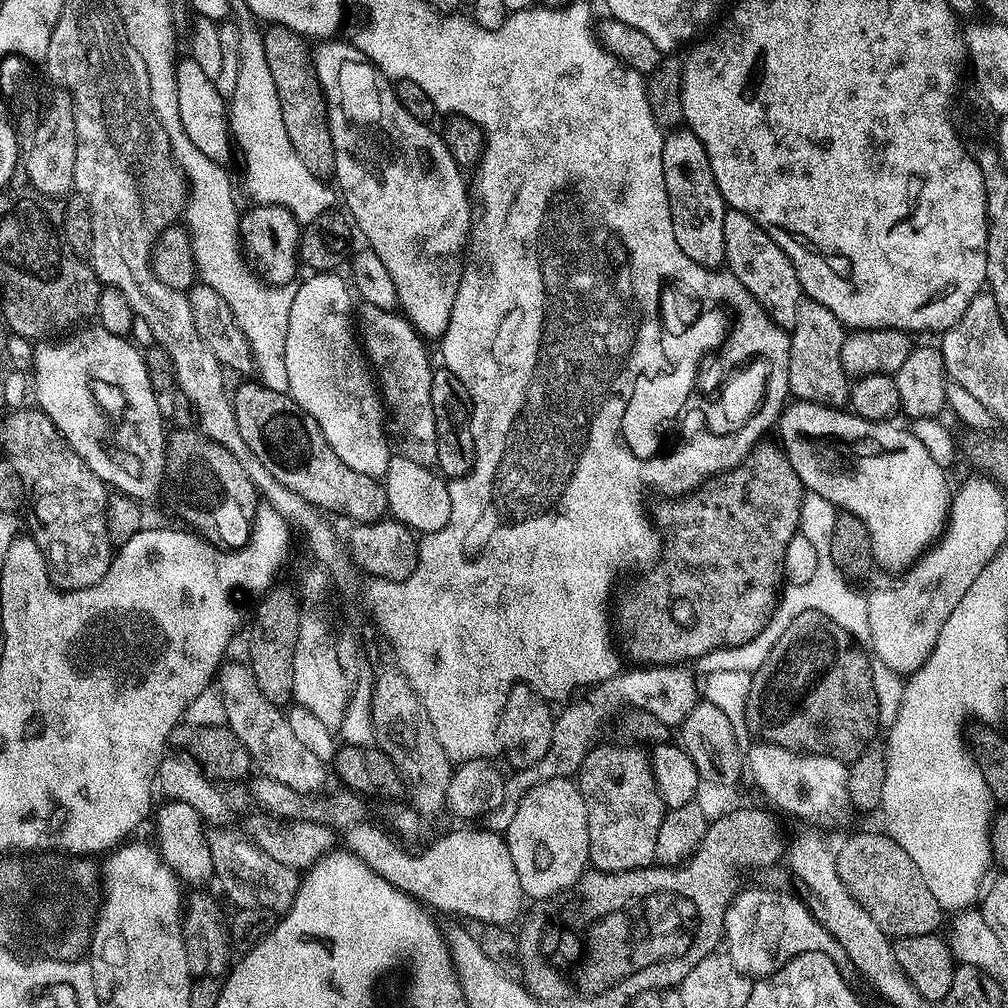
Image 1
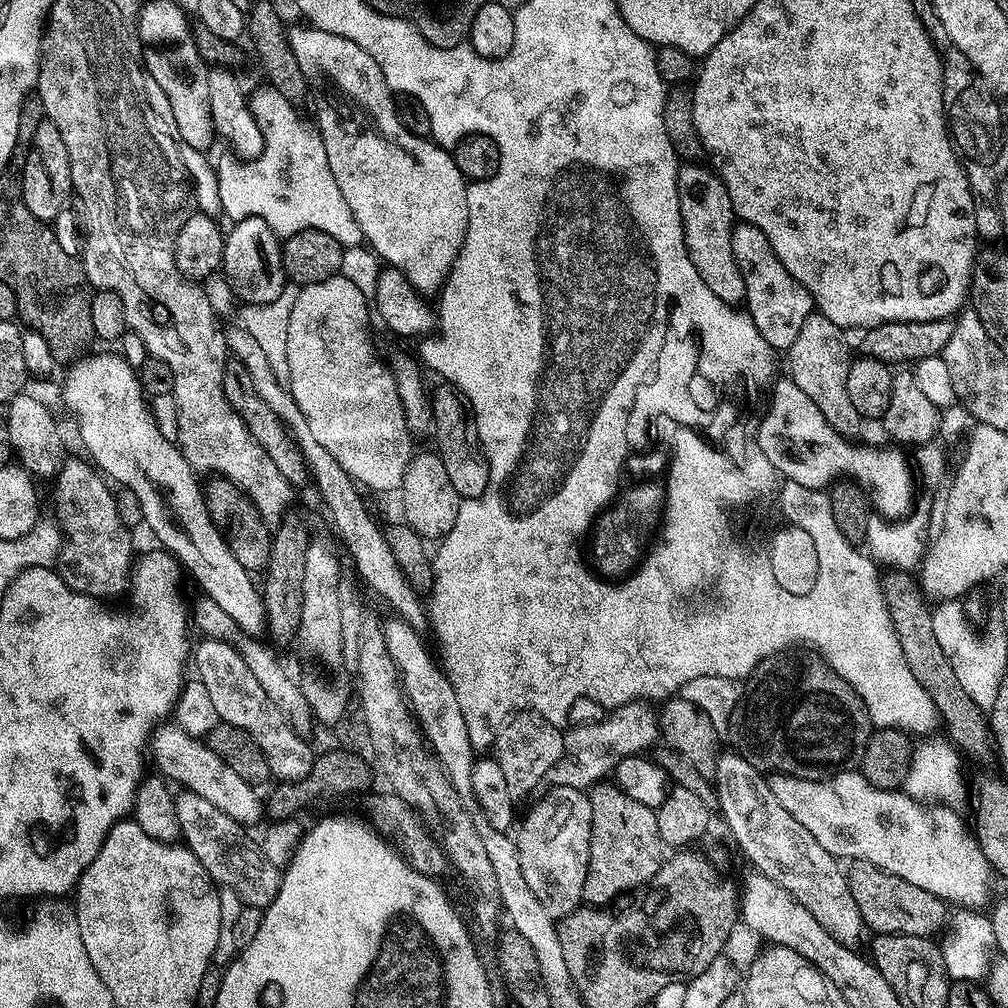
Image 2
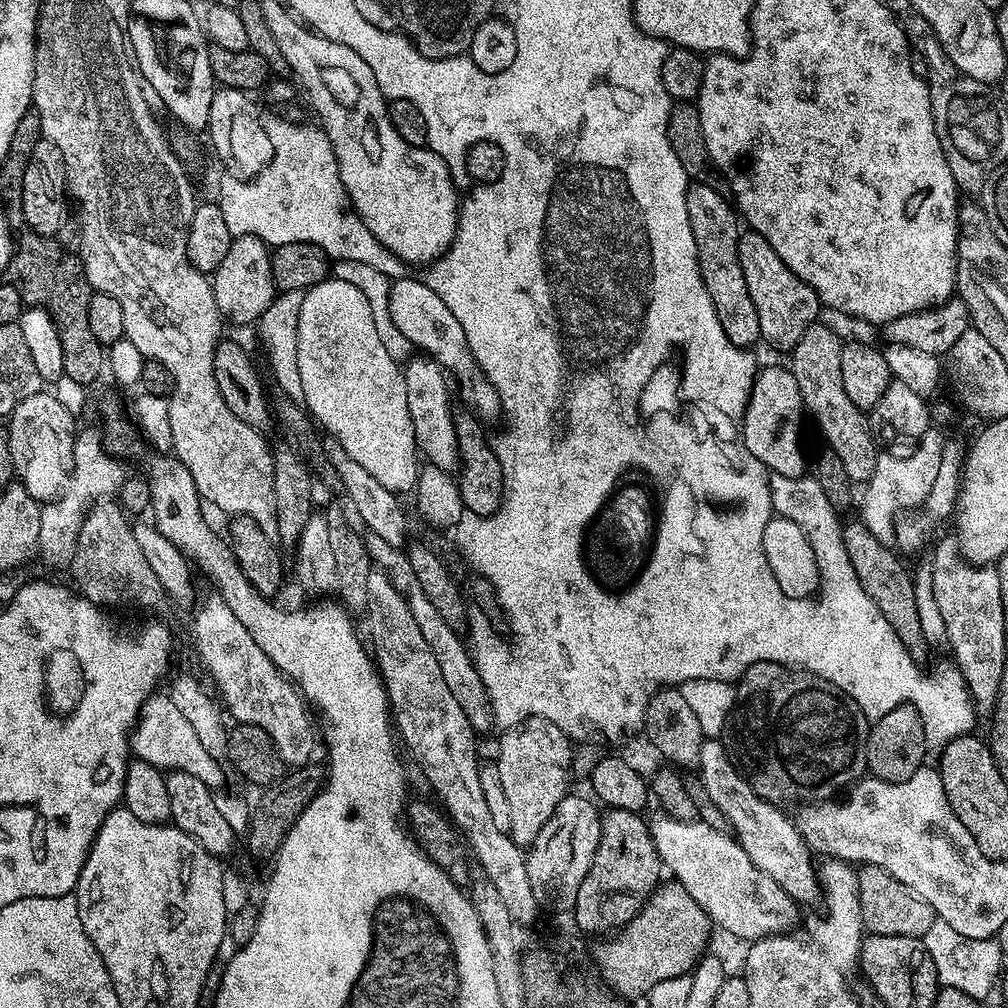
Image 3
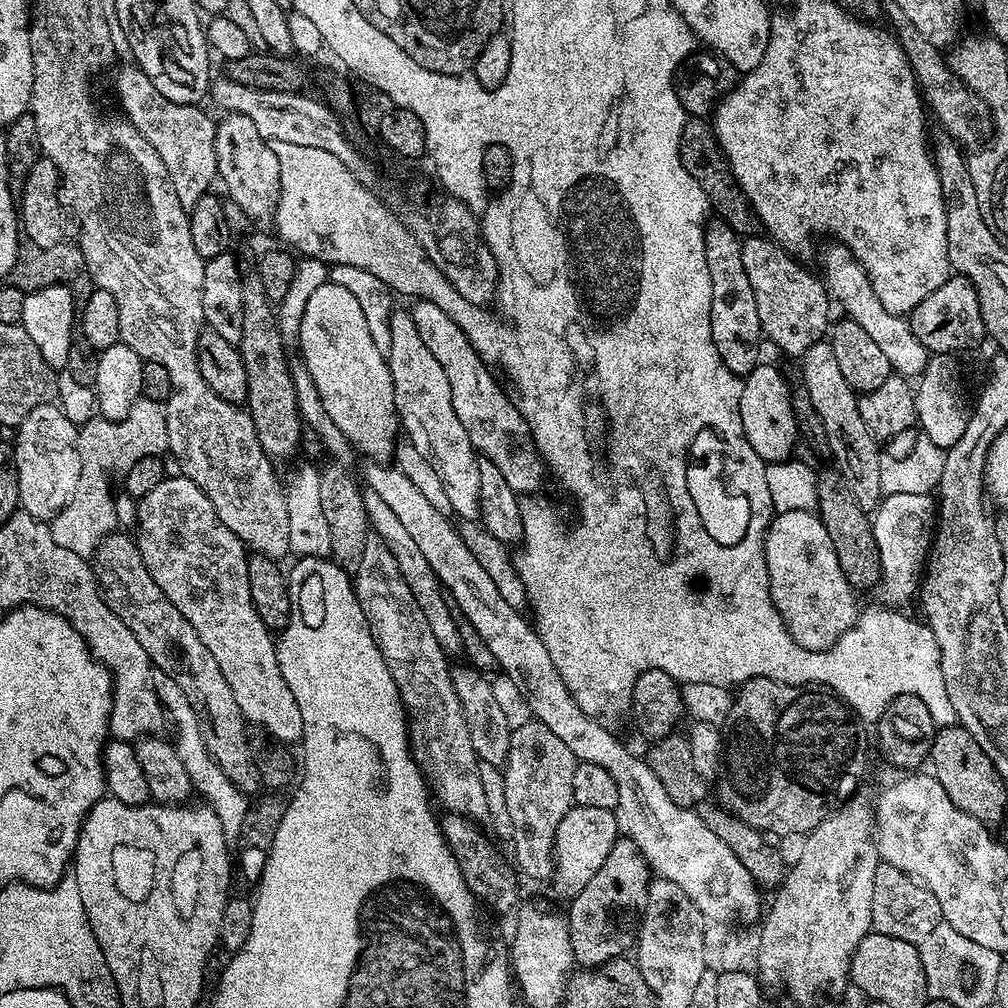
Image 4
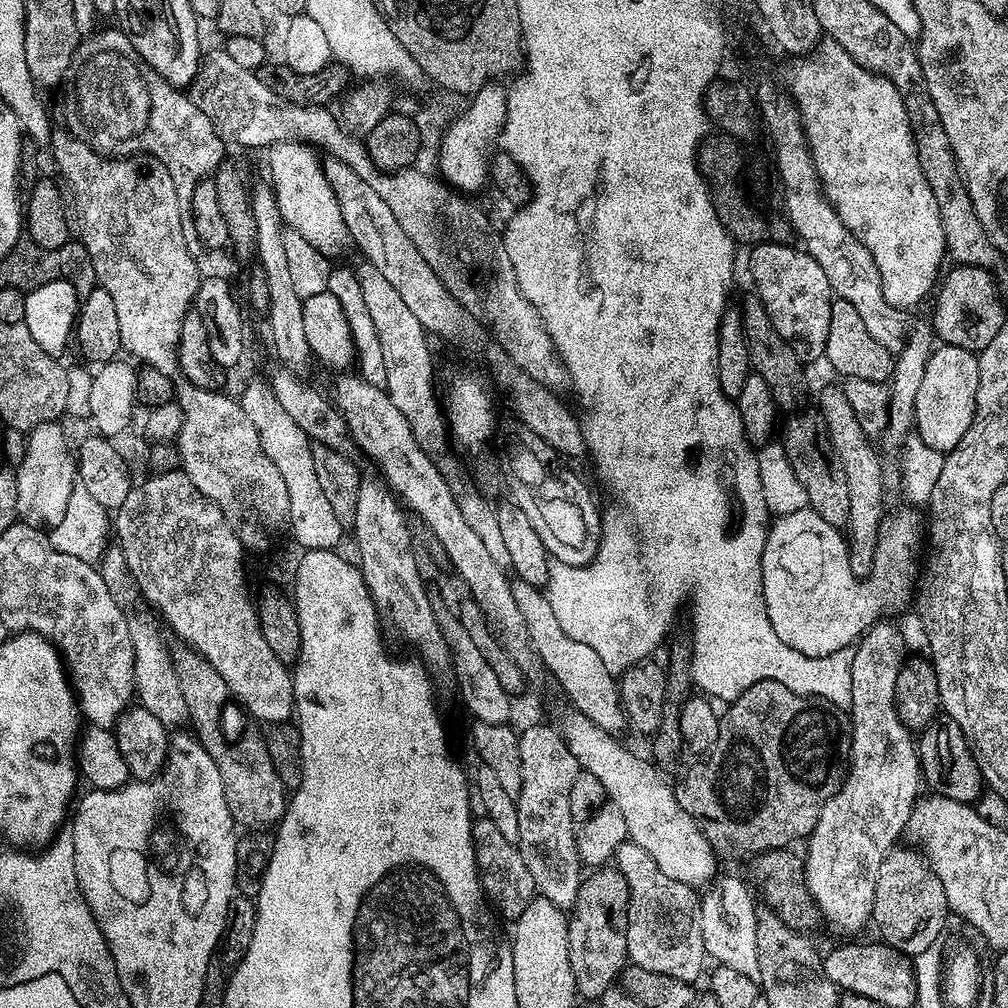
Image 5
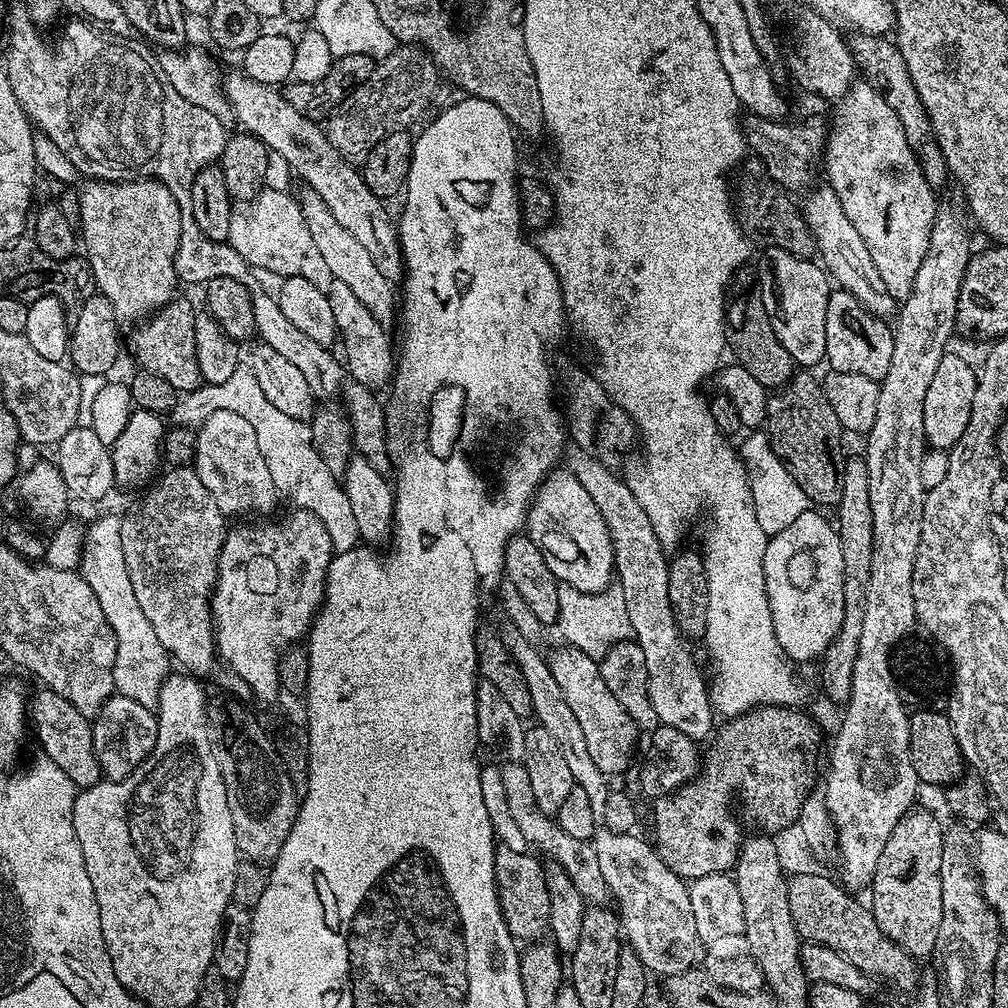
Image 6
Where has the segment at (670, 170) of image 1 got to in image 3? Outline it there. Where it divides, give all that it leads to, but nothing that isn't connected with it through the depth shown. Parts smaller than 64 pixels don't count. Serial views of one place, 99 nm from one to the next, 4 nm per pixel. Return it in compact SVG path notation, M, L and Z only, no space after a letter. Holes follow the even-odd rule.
M708 182L691 183L688 206L692 225L696 231L700 256L704 261L704 277L709 289L706 294L710 294L710 302L714 302L714 310L718 314L718 322L722 322L722 330L725 331L726 338L738 348L751 349L752 343L760 340L760 327L758 310L754 310L750 290L746 290L742 262L738 262L738 238L742 231L742 224L733 201L725 193L724 197L718 189L704 183Z

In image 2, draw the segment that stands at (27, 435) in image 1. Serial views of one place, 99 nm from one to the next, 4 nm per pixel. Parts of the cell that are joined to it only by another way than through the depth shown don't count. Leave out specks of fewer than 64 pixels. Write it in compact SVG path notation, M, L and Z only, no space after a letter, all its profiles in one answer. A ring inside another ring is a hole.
M65 459L54 476L56 516L63 539L54 565L64 584L75 592L97 598L116 596L130 584L133 533L118 518L118 506L109 481L87 459Z

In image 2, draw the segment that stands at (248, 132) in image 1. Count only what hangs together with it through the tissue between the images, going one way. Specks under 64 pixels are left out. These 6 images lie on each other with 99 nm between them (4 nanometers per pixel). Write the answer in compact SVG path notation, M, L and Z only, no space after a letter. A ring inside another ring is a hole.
M263 86L256 93L251 93L248 105L254 116L254 122L258 124L258 130L262 132L262 138L264 139L264 149L258 156L252 159L240 159L231 158L225 164L217 163L215 165L216 181L218 182L218 198L220 199L220 211L226 217L229 216L229 221L235 222L237 220L245 220L251 216L257 216L265 220L268 225L277 230L284 228L283 235L285 237L293 236L299 229L313 228L314 230L322 230L326 234L330 234L330 238L334 238L338 243L343 244L345 248L354 247L356 245L363 245L365 243L362 230L358 226L358 222L354 222L354 214L350 214L350 206L346 206L346 198L342 198L342 190L338 190L338 182L334 182L334 174L330 174L330 166L328 165L328 159L326 158L326 146L315 135L308 136L308 128L304 125L304 120L300 116L296 116L295 107L289 106L287 103L278 102L276 89L271 86Z

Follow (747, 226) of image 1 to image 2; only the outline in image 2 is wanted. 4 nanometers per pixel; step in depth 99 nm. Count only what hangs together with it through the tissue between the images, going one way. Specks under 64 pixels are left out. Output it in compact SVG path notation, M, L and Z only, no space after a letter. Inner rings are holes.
M737 223L732 230L734 258L738 262L738 270L744 283L744 299L748 316L753 319L758 332L769 346L775 350L787 350L798 338L802 330L802 322L814 311L812 295L782 262L778 262L778 254L770 246L766 234L758 230L758 226Z

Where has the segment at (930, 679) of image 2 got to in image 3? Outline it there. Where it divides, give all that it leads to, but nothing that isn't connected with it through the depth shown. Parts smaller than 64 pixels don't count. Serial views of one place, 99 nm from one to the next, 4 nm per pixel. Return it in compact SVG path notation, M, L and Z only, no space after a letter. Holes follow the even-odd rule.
M853 518L852 521L843 525L844 545L846 552L850 554L850 566L854 566L857 572L858 582L861 583L863 590L870 596L882 610L886 622L894 626L894 630L908 651L916 654L919 648L926 644L922 622L918 616L918 602L916 601L916 580L914 576L904 569L904 564L891 552L889 545L874 536L866 528L859 518Z

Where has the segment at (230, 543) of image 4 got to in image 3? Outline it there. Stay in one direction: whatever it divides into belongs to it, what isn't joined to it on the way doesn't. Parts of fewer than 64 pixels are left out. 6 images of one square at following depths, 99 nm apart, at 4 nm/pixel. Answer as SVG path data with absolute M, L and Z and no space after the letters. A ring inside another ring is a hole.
M218 594L211 595L201 602L192 632L196 635L196 652L220 691L219 699L222 704L224 699L226 712L228 707L227 715L232 715L233 721L266 730L285 765L307 765L313 759L316 744L318 748L318 732L308 721L309 709L304 697L296 685L274 666L274 662L262 654L258 642L250 638L250 630L234 618L234 610L226 606L224 599Z

